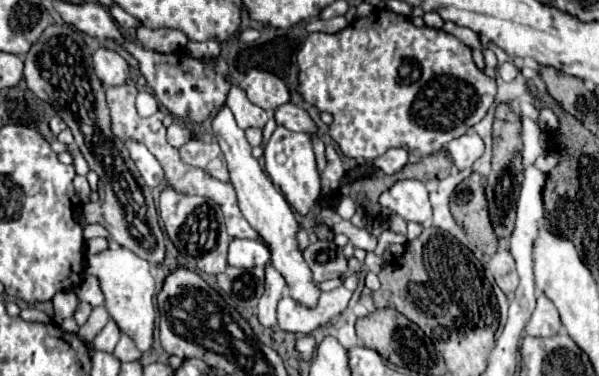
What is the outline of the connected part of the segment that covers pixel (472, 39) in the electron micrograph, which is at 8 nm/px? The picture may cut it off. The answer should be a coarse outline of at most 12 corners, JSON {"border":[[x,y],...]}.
{"border":[[446,22],[444,30],[472,50],[474,64],[484,70],[482,38],[470,30]]}

